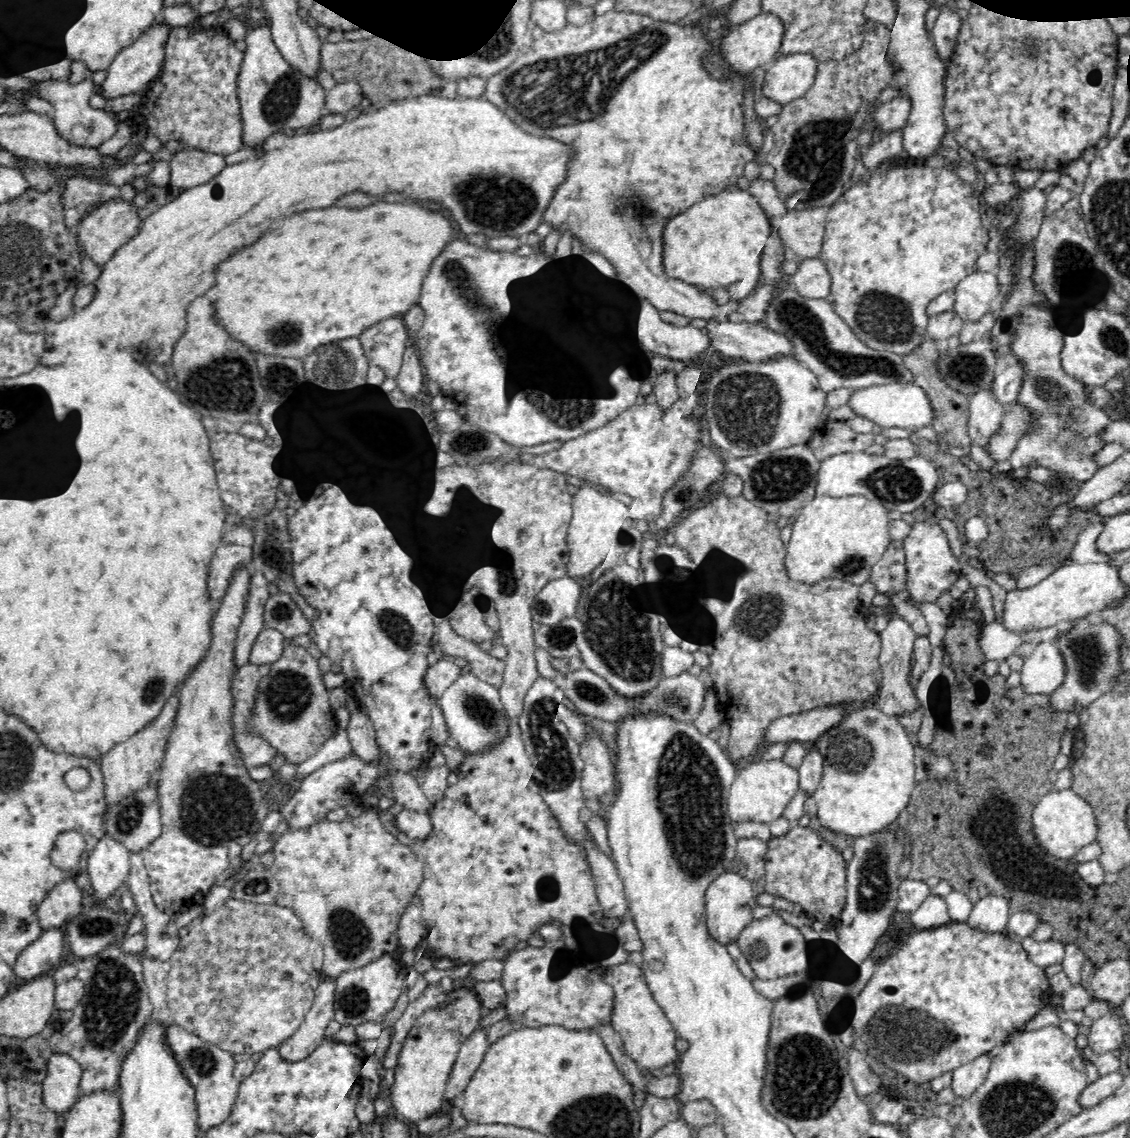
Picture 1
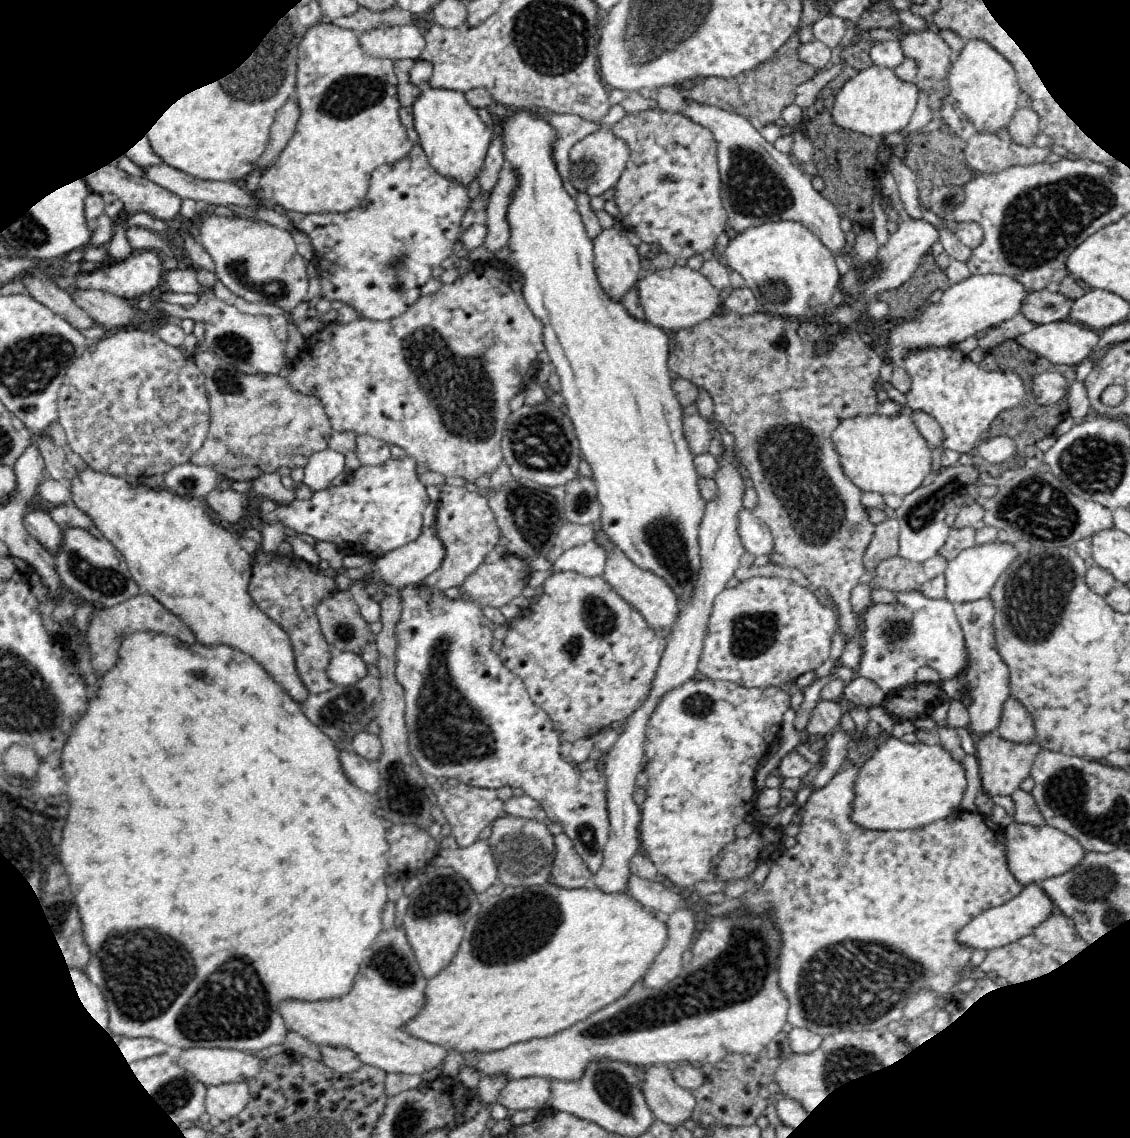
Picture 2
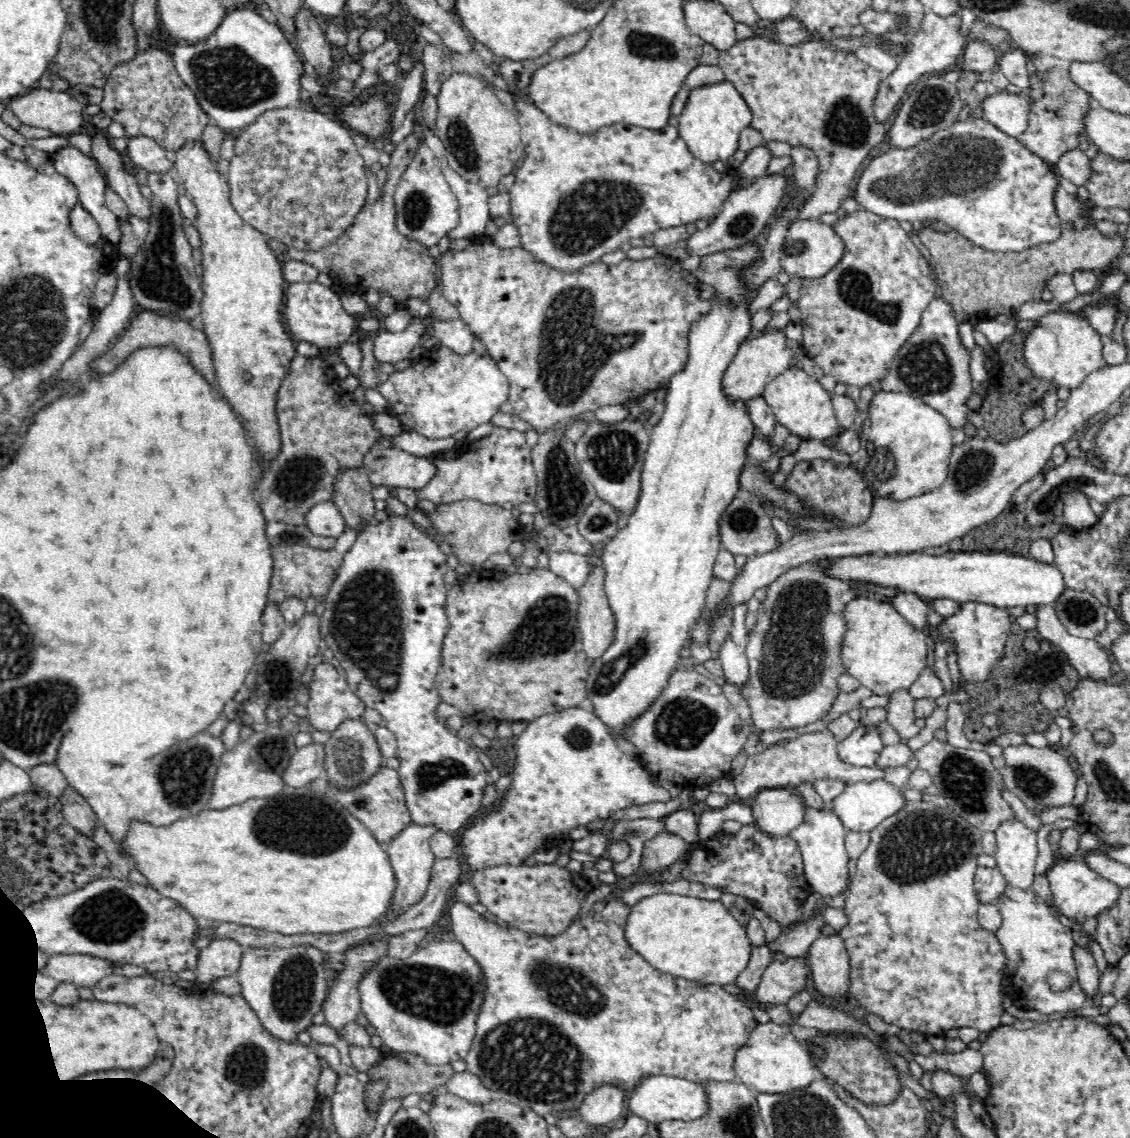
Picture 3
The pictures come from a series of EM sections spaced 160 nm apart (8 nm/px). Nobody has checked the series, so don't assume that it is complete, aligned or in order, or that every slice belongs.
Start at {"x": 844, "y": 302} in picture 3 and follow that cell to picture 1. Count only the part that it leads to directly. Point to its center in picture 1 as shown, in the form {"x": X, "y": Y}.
{"x": 801, "y": 865}

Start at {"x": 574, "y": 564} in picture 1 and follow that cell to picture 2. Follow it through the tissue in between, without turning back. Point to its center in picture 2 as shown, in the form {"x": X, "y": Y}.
{"x": 656, "y": 603}

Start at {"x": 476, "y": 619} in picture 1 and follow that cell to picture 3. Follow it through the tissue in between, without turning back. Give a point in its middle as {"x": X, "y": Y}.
{"x": 476, "y": 530}

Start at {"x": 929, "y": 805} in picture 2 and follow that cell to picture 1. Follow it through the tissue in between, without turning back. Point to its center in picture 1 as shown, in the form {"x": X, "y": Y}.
{"x": 724, "y": 239}

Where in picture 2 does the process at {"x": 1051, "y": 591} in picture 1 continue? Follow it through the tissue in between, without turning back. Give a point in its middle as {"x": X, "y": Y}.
{"x": 980, "y": 302}

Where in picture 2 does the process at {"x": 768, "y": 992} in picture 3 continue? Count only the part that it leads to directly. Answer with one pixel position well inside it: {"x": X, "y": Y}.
{"x": 1004, "y": 767}

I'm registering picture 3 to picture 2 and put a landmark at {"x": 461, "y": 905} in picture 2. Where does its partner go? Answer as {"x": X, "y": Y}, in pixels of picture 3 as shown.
{"x": 286, "y": 783}

